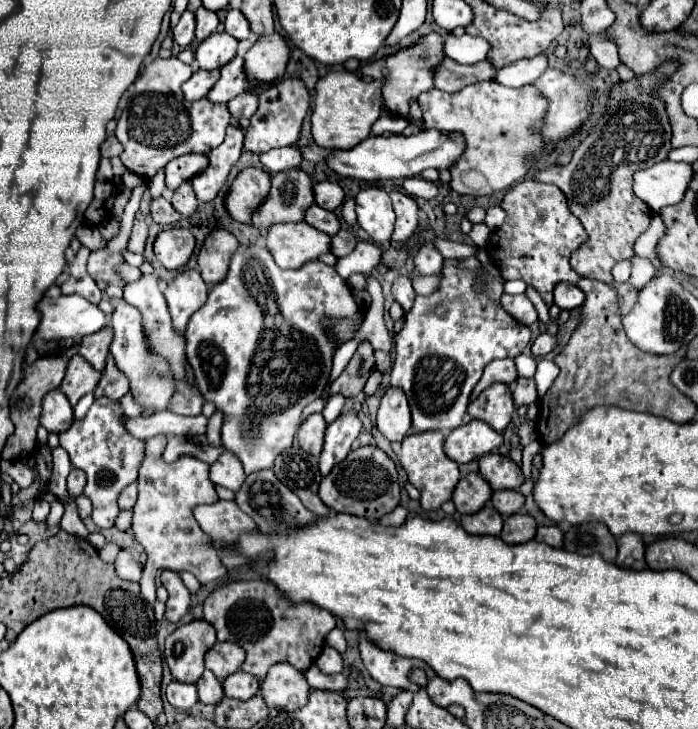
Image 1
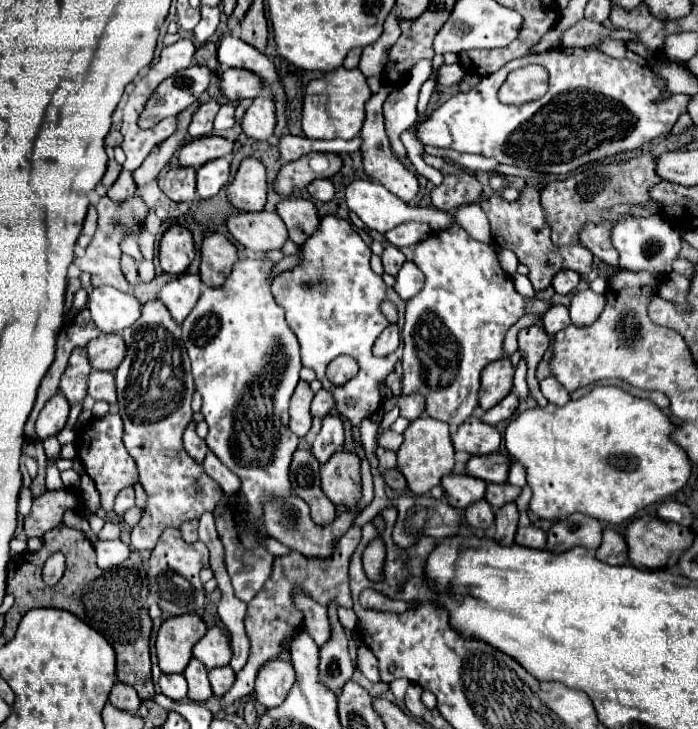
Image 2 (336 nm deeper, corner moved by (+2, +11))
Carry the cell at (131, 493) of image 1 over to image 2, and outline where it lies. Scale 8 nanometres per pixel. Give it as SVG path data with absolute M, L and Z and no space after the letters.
M123 488L115 500L115 512L117 516L123 516L129 508L135 506L135 494L133 494L133 488Z

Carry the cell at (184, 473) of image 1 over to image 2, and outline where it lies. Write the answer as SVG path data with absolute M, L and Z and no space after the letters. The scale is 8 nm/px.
M151 300L143 304L141 318L123 332L123 340L127 344L127 356L121 368L115 372L117 382L117 396L119 396L119 414L125 424L123 442L127 452L133 456L139 472L139 482L147 494L147 506L139 524L131 530L131 546L135 550L153 550L161 532L165 528L179 528L183 522L201 518L203 512L215 510L217 502L223 498L223 490L219 488L213 478L205 474L205 470L195 464L185 448L183 448L183 430L191 420L191 394L195 392L193 376L191 376L191 362L185 352L181 340L181 326L171 318L169 310L163 302Z

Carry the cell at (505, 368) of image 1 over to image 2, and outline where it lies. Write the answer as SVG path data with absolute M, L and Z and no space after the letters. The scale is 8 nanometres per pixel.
M529 326L525 330L519 332L519 352L527 358L527 382L529 382L529 388L531 388L531 394L533 398L537 400L537 406L545 406L547 400L541 398L541 392L539 392L539 382L535 378L535 368L539 364L539 360L543 358L545 350L549 348L549 334L545 334L545 328L543 326Z

